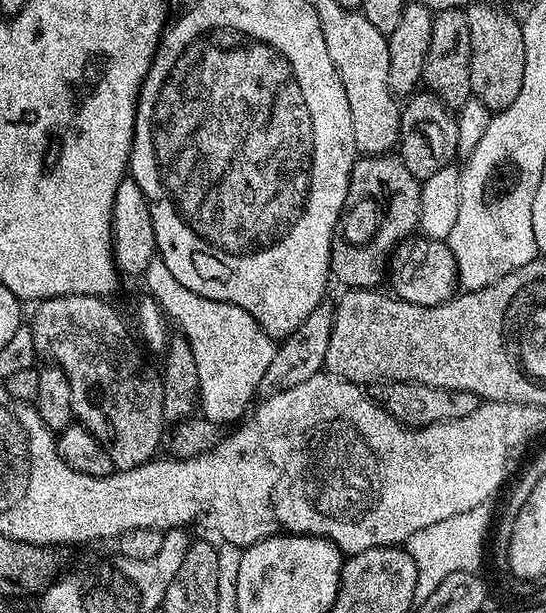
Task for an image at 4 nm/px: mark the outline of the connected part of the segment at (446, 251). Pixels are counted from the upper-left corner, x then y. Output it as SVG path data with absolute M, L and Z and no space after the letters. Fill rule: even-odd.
M422 235L412 236L395 246L389 257L389 285L390 281L394 296L421 307L433 307L450 301L460 288L457 263L446 241Z

